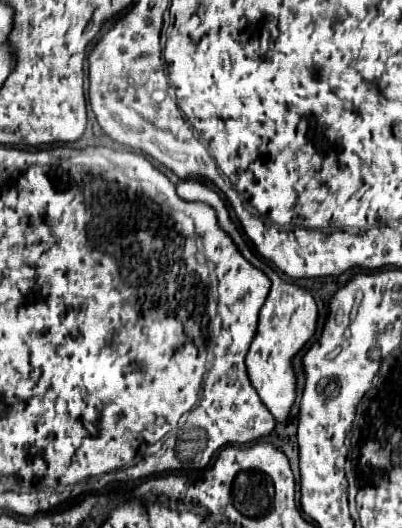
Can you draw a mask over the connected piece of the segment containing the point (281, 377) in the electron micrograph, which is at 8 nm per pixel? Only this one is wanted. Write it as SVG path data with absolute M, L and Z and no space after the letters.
M181 180L177 184L177 194L183 200L189 200L189 202L207 202L209 206L213 206L215 212L217 212L219 224L223 226L223 230L229 232L229 236L237 244L239 252L253 266L257 266L261 272L265 272L267 278L271 280L271 292L269 292L263 308L261 308L261 314L259 314L259 330L257 330L257 336L255 336L255 340L251 344L251 350L247 354L247 372L249 372L251 384L257 390L261 402L267 406L267 410L273 414L273 418L277 422L285 424L289 420L291 406L293 406L295 396L297 396L297 384L295 384L297 378L295 378L295 372L293 372L293 358L315 336L317 318L319 318L317 304L315 304L313 296L307 290L303 290L303 288L299 288L295 284L283 282L279 278L279 274L269 264L265 264L265 260L259 254L255 254L255 250L249 246L249 242L239 232L239 228L231 222L231 216L229 216L229 210L225 206L225 202L205 182L201 182L201 180Z

